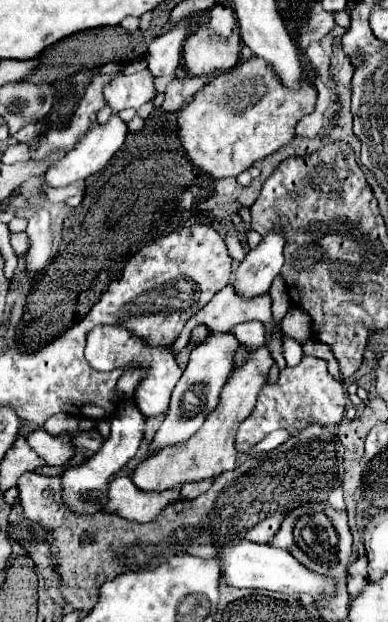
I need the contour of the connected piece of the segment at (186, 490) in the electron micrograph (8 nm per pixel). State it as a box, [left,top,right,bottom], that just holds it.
[181,478,213,500]

